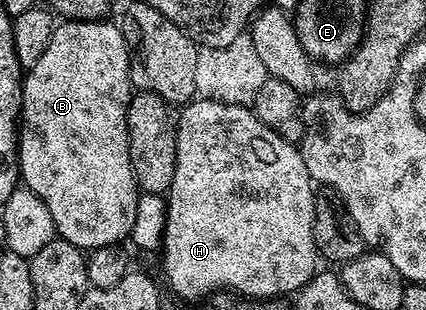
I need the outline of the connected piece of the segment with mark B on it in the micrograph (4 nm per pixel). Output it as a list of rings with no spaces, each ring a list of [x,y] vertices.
[[[78,19],[64,21],[53,30],[50,37],[50,45],[46,45],[46,53],[38,57],[33,67],[27,68],[22,79],[22,94],[20,97],[20,122],[18,124],[18,162],[20,164],[20,179],[23,186],[33,191],[50,209],[50,217],[54,217],[56,234],[61,239],[70,241],[81,249],[93,249],[98,247],[110,247],[119,244],[119,239],[127,240],[132,233],[134,225],[134,213],[136,212],[136,200],[138,188],[136,178],[132,172],[130,161],[130,145],[128,144],[128,106],[134,94],[132,78],[128,72],[128,42],[124,40],[124,32],[109,21],[99,19]]]

